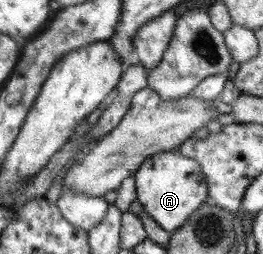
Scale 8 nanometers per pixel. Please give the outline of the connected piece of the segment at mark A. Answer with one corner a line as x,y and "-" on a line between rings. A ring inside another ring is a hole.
176,149
145,158
140,168
133,174
133,178
134,192
144,213
150,216
159,228
167,232
179,229
201,204
208,202
208,183
205,182
201,166

